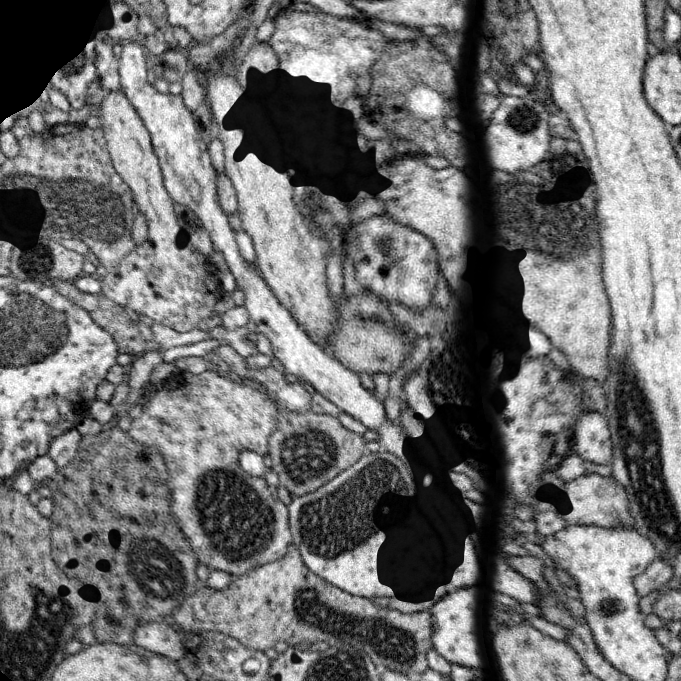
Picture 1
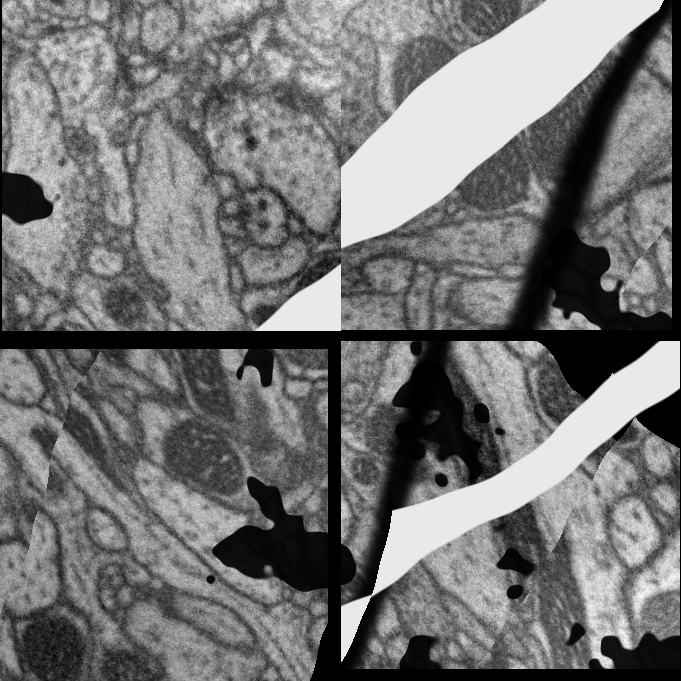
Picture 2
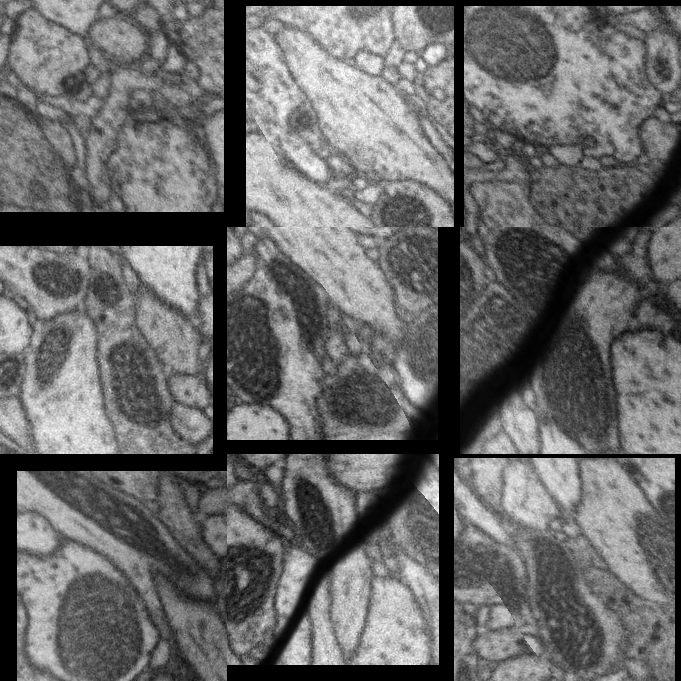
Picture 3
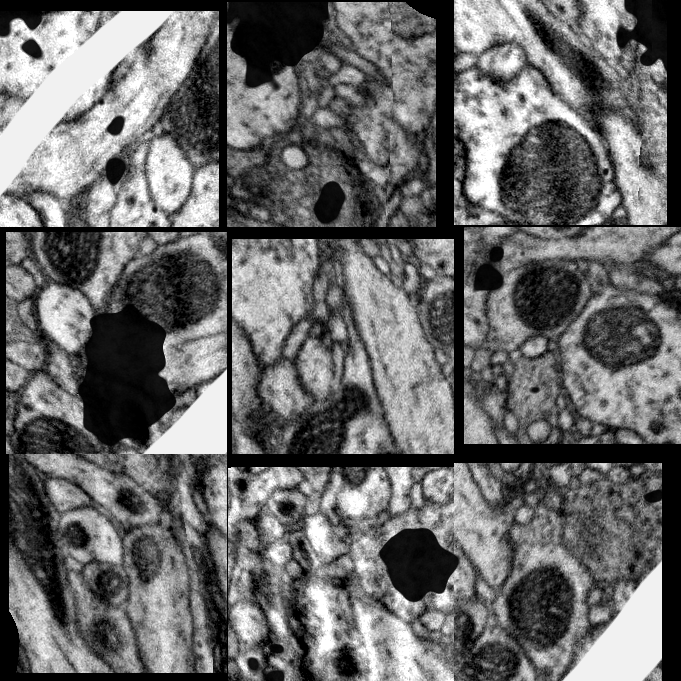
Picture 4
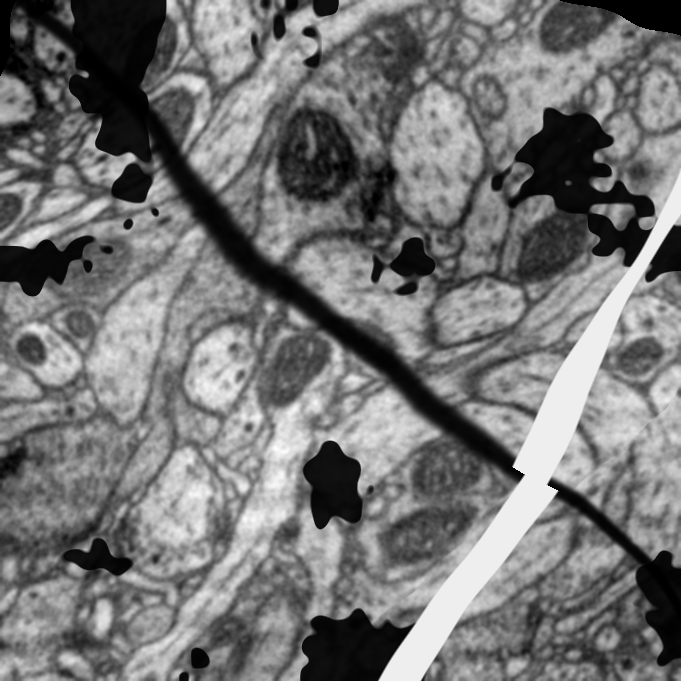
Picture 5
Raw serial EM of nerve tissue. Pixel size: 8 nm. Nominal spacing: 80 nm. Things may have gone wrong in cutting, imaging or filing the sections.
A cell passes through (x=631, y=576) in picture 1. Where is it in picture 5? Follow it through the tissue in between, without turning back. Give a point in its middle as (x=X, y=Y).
(x=439, y=148)

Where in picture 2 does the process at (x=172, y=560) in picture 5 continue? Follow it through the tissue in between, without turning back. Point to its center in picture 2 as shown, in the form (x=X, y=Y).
(x=274, y=141)

